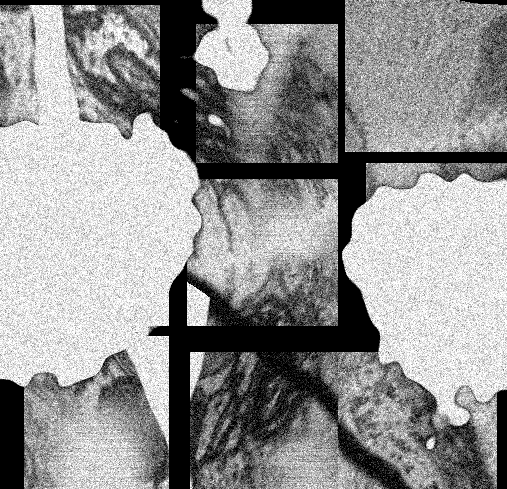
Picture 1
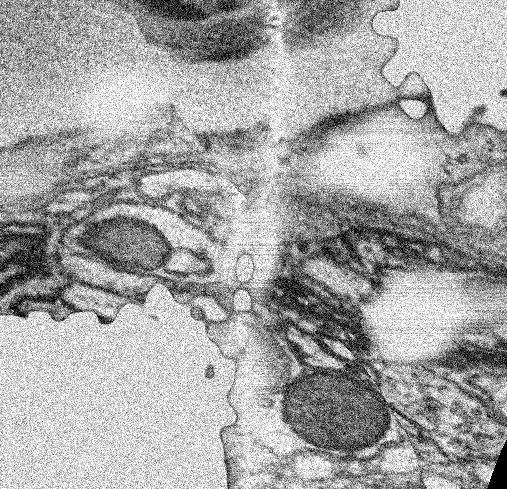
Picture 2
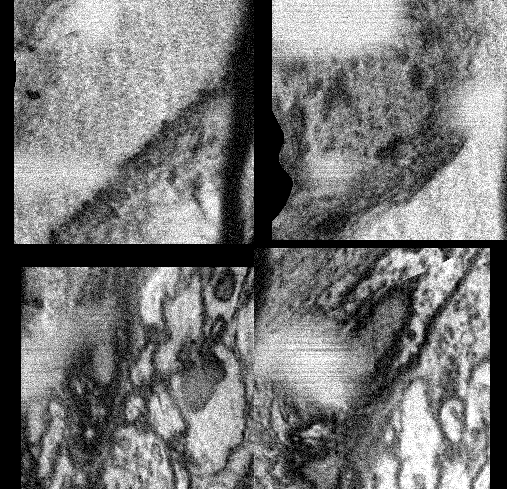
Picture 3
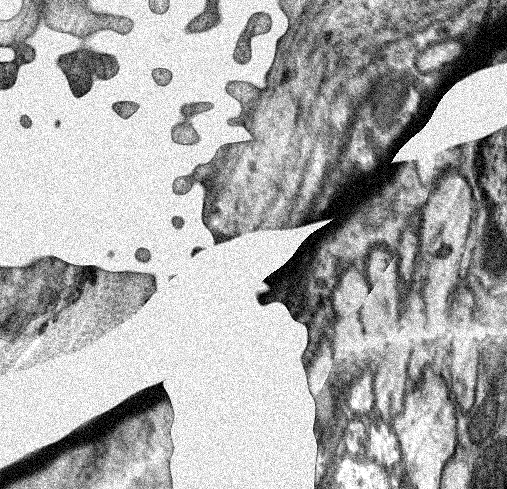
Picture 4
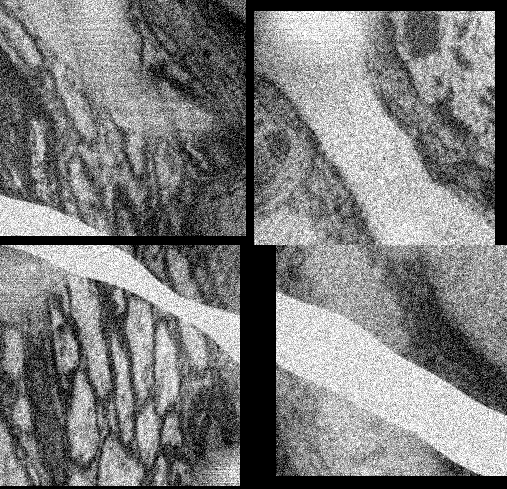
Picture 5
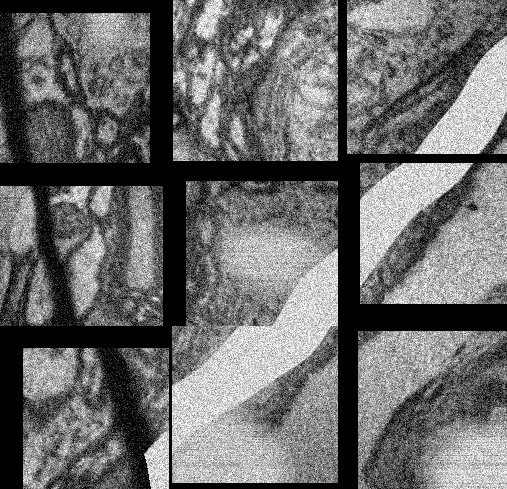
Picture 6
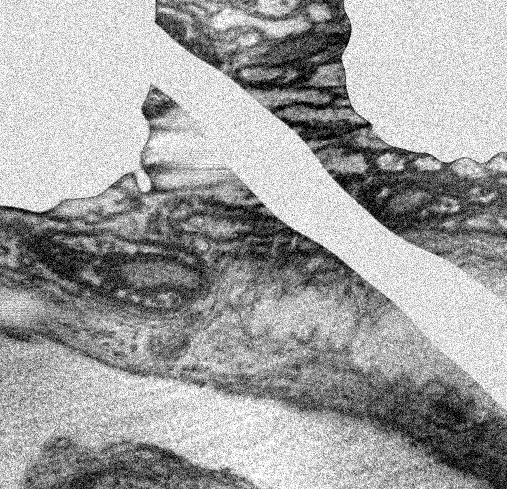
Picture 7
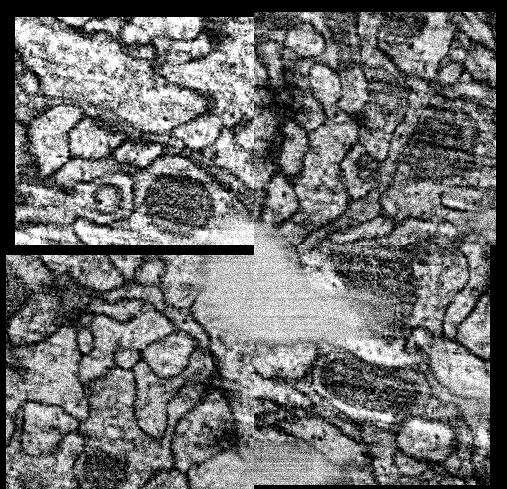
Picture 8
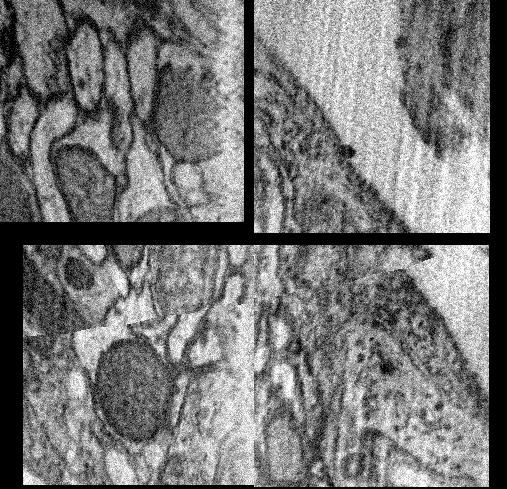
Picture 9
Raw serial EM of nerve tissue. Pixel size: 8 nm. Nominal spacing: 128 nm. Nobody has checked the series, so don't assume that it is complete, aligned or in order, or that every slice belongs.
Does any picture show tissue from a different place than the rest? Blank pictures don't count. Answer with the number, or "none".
8

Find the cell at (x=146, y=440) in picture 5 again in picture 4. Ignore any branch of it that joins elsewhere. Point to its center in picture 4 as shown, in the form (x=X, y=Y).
(x=390, y=378)

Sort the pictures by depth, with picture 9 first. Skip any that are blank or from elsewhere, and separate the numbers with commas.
9, 2, 1, 6, 3, 4, 7, 5

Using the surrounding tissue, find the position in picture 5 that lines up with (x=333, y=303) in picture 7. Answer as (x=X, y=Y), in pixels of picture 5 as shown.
(x=328, y=288)

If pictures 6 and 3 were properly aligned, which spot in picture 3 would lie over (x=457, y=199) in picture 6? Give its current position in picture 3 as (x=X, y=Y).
(x=192, y=87)

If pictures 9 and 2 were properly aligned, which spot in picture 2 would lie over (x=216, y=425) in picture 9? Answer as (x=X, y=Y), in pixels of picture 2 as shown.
(x=421, y=389)

